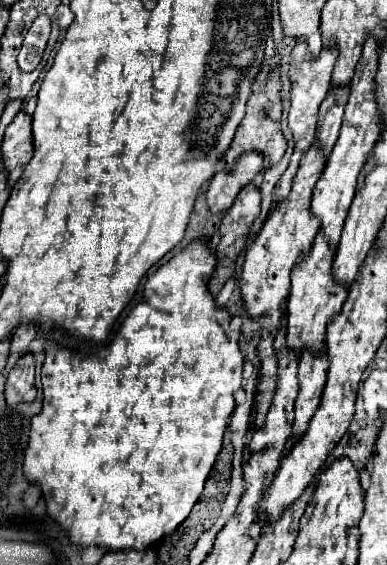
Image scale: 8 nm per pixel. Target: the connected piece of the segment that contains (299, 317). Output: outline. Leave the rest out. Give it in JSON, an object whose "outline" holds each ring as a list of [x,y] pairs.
{"outline":[[[317,232],[313,246],[309,254],[299,260],[293,266],[291,272],[291,292],[289,292],[289,326],[287,326],[287,342],[293,346],[295,352],[301,352],[303,348],[313,348],[313,352],[319,352],[325,342],[325,328],[331,316],[341,312],[343,302],[347,300],[347,290],[333,278],[333,260],[335,260],[335,248],[331,248],[329,240],[323,236],[323,232]]]}

